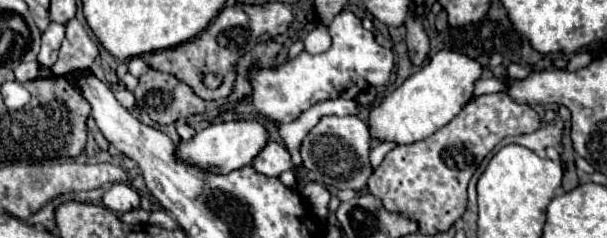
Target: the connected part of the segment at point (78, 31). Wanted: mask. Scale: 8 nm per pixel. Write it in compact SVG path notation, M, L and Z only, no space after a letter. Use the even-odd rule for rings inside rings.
M74 18L66 24L66 38L62 42L58 64L54 64L52 74L64 76L70 68L90 68L96 56L98 56L96 42L88 36L86 26Z

